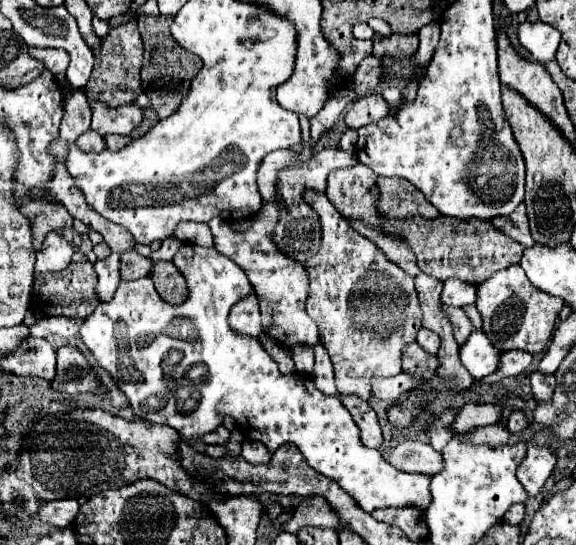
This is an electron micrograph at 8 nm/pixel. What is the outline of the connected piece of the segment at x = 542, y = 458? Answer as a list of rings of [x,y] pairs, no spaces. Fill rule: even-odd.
[[[526,441],[528,445],[528,455],[522,461],[522,465],[518,467],[518,479],[524,485],[524,489],[528,491],[530,497],[536,497],[542,489],[542,485],[546,483],[546,479],[550,477],[554,465],[556,465],[556,457],[552,455],[550,447],[538,447],[532,441]]]

